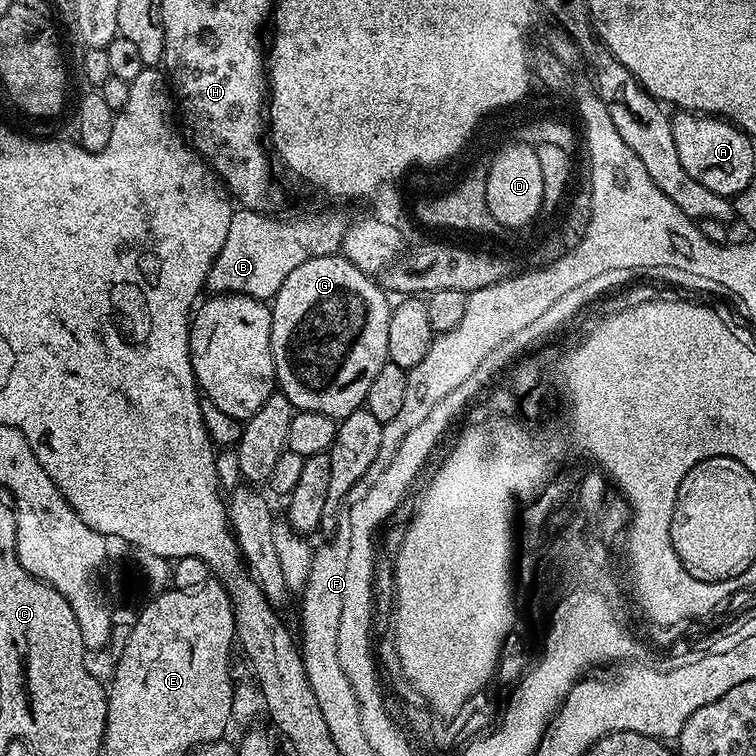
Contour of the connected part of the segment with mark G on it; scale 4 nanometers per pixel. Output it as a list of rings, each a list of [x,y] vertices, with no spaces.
[[[342,254],[312,257],[291,270],[281,288],[270,300],[272,325],[270,350],[276,367],[279,391],[292,404],[293,409],[314,414],[326,414],[341,421],[348,414],[365,407],[370,382],[382,366],[389,363],[390,318],[393,305],[388,304],[389,293],[369,273],[358,270]]]

